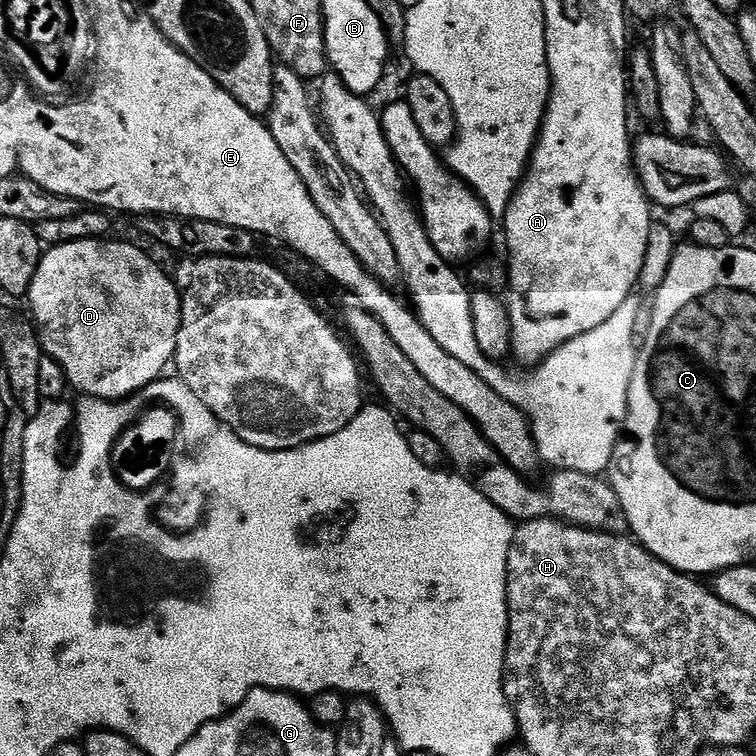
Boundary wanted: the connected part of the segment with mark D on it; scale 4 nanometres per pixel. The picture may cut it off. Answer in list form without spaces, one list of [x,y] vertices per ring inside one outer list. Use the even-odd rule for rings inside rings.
[[[105,238],[103,240],[79,240],[78,242],[66,242],[59,244],[56,248],[48,248],[41,255],[40,265],[34,274],[34,282],[30,286],[26,297],[26,303],[32,307],[30,319],[36,329],[36,334],[40,338],[40,347],[43,355],[54,358],[58,366],[66,374],[69,385],[76,388],[84,398],[94,400],[111,400],[113,402],[124,402],[141,392],[156,380],[169,371],[170,365],[176,359],[176,347],[178,346],[178,330],[180,329],[180,302],[182,299],[181,289],[176,289],[176,284],[143,252],[140,248],[135,248],[132,244],[123,244],[120,240]]]

